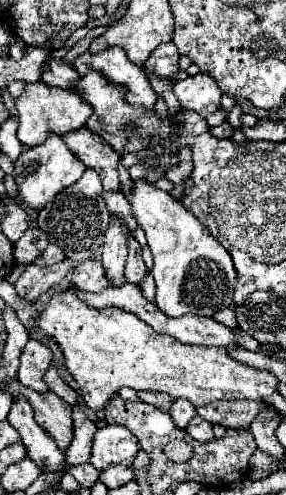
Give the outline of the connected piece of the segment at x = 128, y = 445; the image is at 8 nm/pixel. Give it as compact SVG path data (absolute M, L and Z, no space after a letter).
M106 425L96 431L90 463L102 471L112 463L132 465L136 453L140 451L138 439L122 425Z

